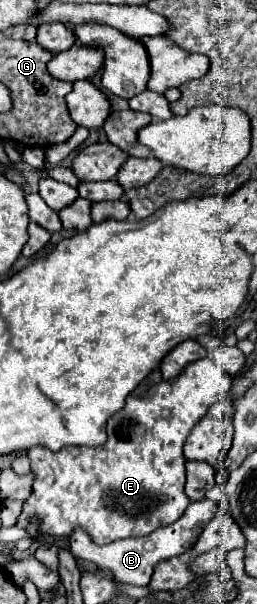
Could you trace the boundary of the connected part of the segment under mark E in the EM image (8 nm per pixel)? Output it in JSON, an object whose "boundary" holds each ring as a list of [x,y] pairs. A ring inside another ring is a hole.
{"boundary":[[[211,358],[191,362],[177,378],[161,382],[147,390],[145,396],[125,400],[121,412],[113,414],[107,422],[107,442],[97,448],[65,446],[59,452],[51,452],[45,446],[33,446],[27,450],[31,470],[35,472],[33,494],[27,498],[19,516],[19,526],[25,528],[33,516],[41,520],[41,532],[47,536],[61,538],[63,532],[83,528],[91,534],[97,544],[111,544],[121,538],[147,536],[153,530],[173,524],[179,514],[189,506],[185,496],[185,456],[183,442],[191,428],[203,418],[211,404],[230,396],[235,376],[219,368]]]}

